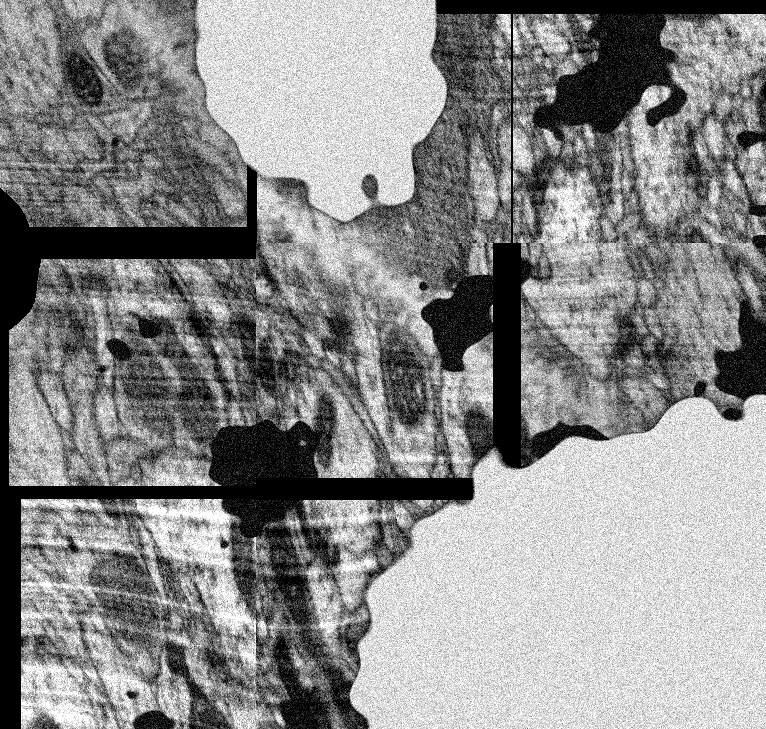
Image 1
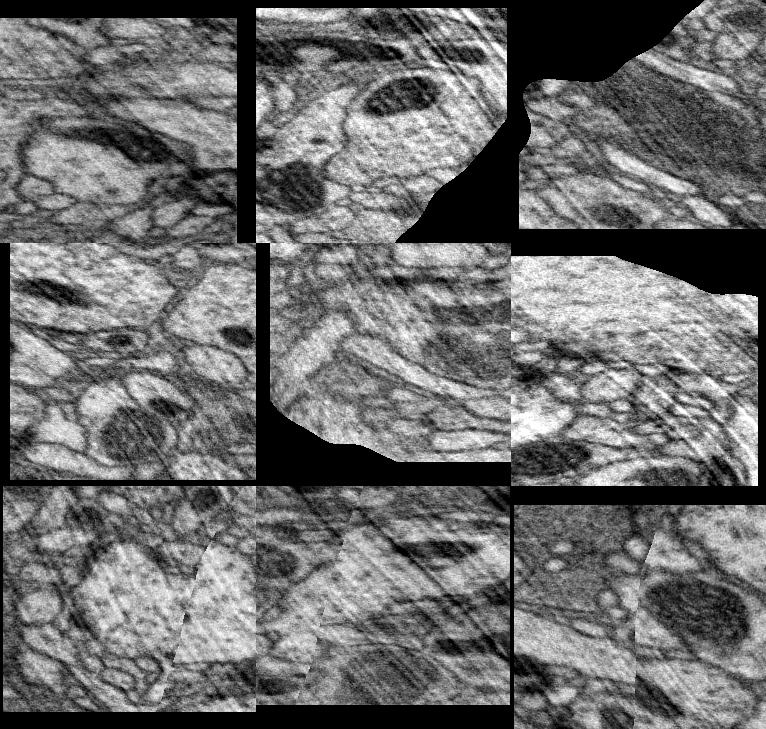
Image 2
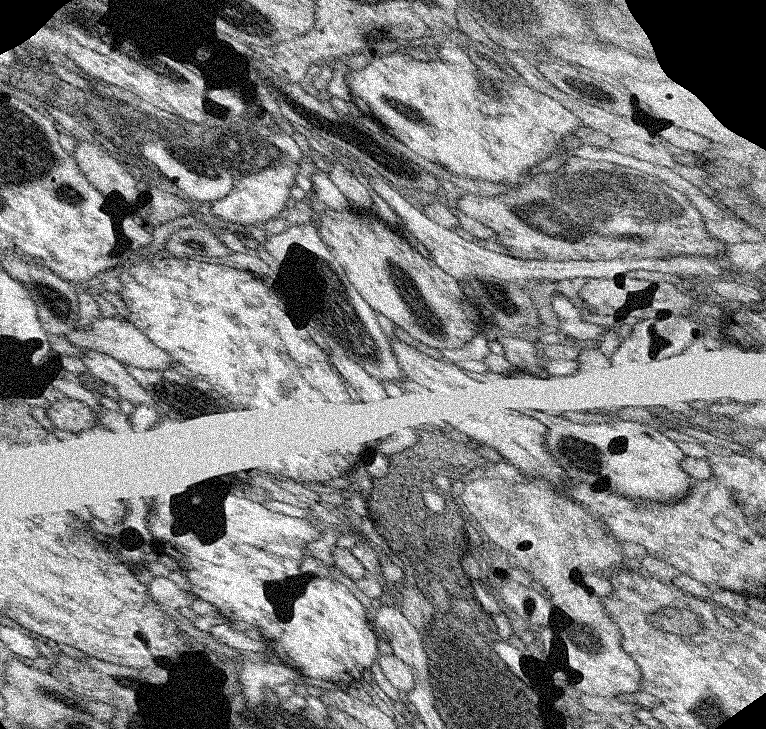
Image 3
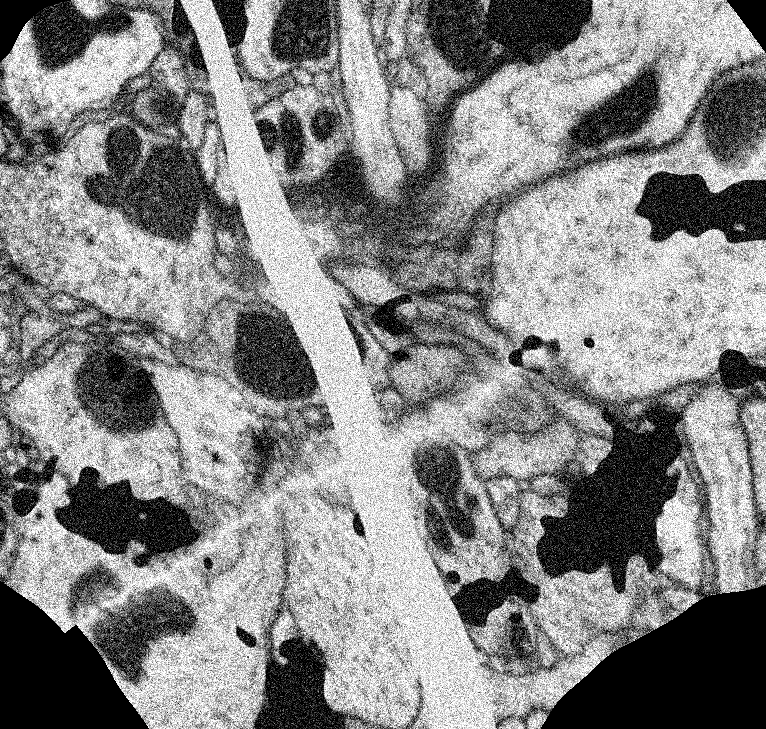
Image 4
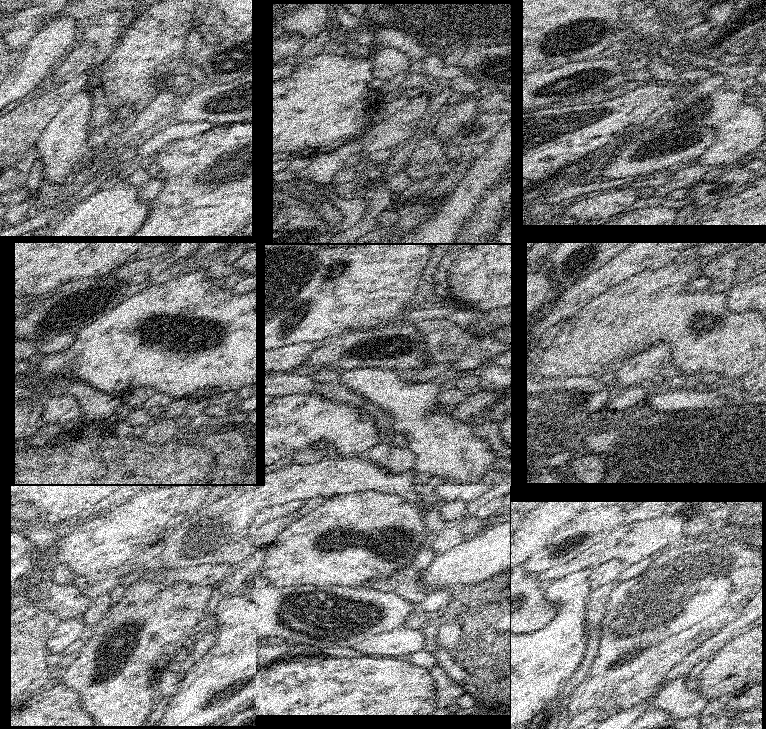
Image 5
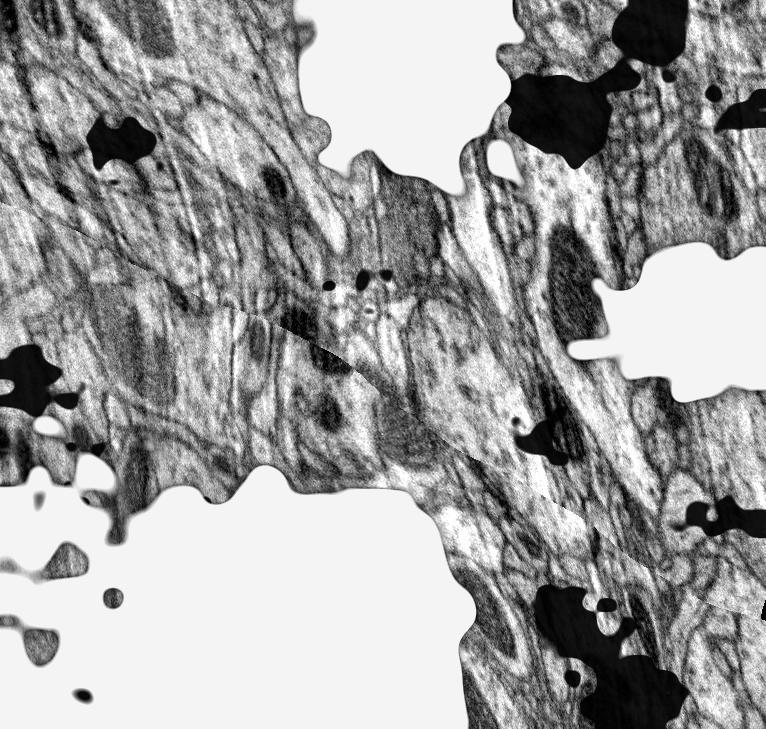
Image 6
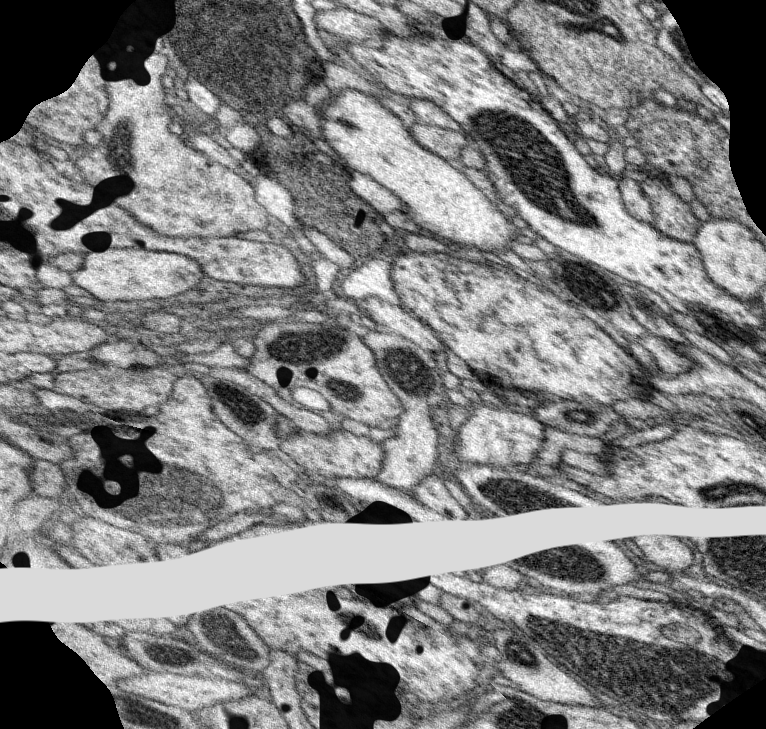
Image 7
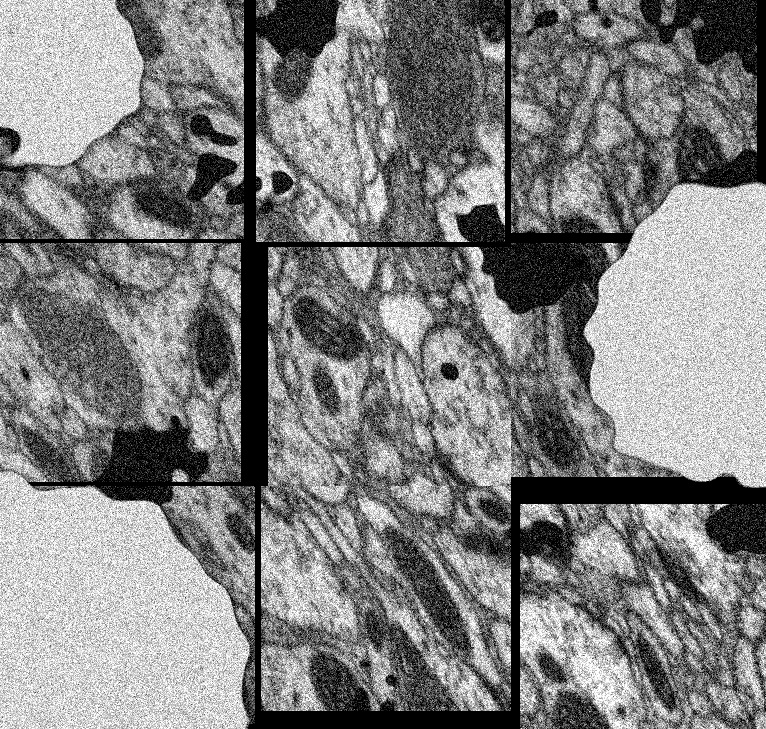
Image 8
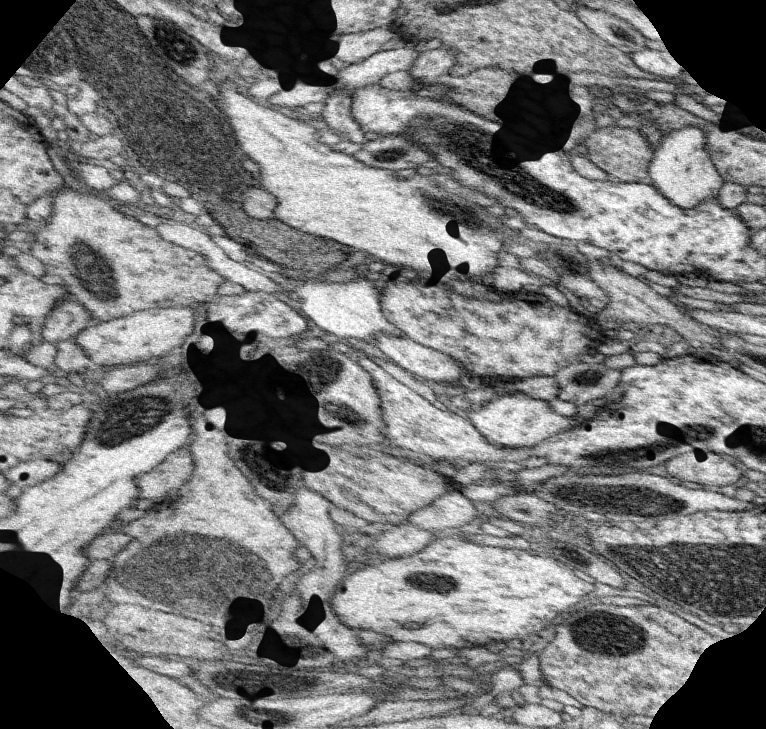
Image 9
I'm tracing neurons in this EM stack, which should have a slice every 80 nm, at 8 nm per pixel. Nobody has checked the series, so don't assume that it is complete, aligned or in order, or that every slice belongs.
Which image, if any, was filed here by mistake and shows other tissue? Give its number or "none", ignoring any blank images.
4

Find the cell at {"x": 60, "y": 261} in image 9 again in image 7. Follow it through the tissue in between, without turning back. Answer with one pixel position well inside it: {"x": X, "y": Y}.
{"x": 144, "y": 162}

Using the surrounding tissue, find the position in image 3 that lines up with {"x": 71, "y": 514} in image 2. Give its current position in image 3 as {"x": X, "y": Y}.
{"x": 354, "y": 724}

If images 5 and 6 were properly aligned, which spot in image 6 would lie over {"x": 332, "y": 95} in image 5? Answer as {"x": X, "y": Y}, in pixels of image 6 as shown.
{"x": 541, "y": 170}

